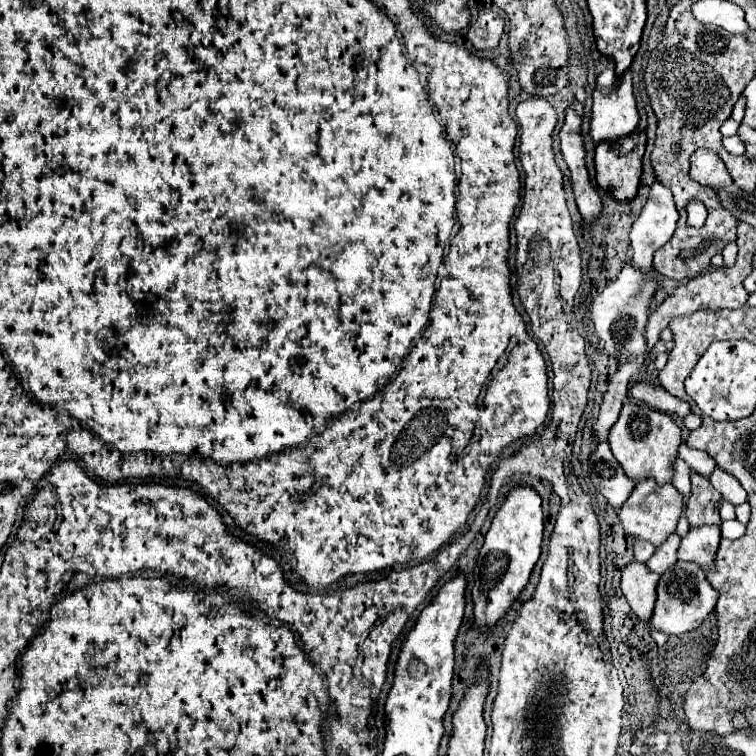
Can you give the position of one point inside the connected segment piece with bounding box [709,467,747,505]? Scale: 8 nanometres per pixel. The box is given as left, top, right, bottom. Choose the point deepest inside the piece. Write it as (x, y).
(730, 489)

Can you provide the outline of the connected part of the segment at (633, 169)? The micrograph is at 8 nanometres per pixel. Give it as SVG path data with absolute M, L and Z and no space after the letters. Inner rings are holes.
M635 131L617 141L601 141L597 145L597 183L617 201L629 201L637 195L645 139L645 131Z

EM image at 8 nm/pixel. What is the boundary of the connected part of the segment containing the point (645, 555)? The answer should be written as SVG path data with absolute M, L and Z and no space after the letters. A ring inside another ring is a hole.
M635 541L635 559L637 561L641 561L641 563L645 563L651 555L653 555L653 551L655 551L655 547L651 545L651 543L647 543L647 541Z

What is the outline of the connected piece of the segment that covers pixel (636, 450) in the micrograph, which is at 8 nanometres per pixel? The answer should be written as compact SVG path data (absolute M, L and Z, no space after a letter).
M625 403L619 419L615 421L615 425L609 431L607 441L611 445L615 459L621 463L621 467L625 469L625 473L631 479L639 481L645 477L653 477L659 485L671 483L671 477L673 477L671 463L681 445L681 429L671 419L671 415L655 411L645 405Z

